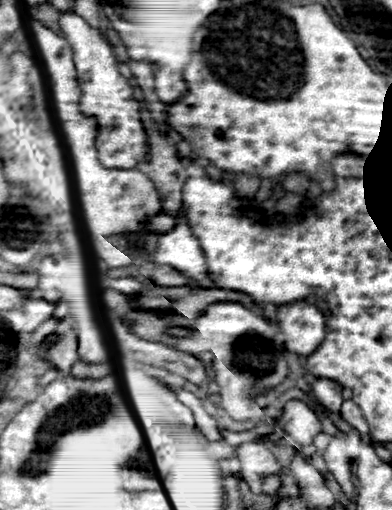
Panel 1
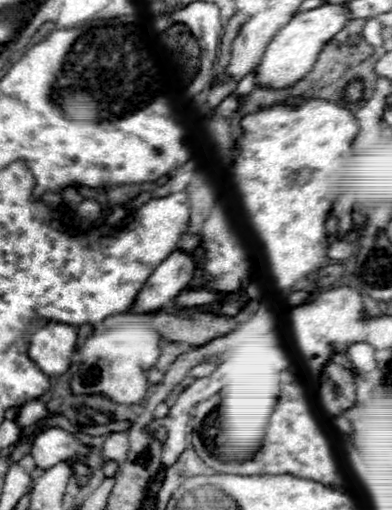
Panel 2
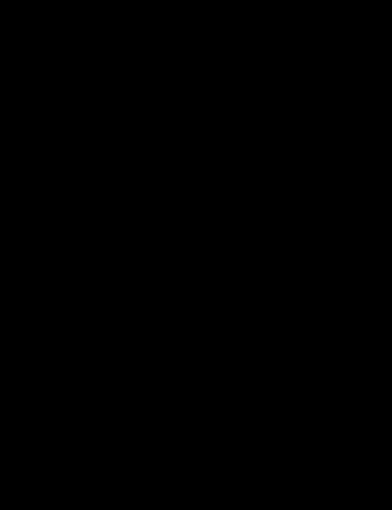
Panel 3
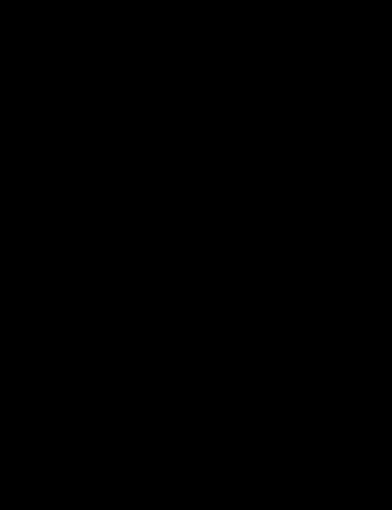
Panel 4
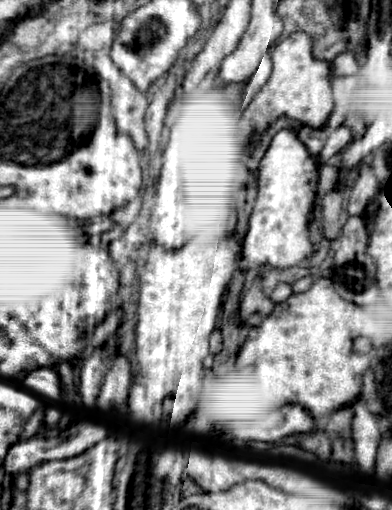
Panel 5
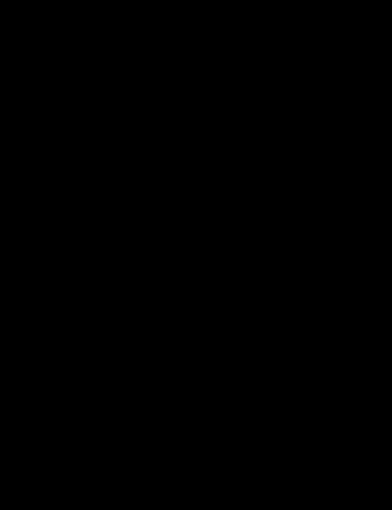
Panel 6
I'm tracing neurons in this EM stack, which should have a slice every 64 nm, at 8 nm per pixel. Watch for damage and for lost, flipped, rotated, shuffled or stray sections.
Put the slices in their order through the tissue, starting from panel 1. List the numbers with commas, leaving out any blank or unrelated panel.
1, 2, 5

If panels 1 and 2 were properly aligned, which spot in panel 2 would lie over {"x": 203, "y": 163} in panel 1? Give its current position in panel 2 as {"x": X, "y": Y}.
{"x": 174, "y": 177}

